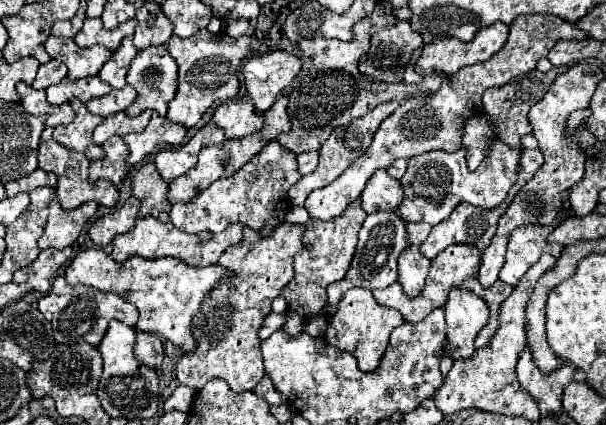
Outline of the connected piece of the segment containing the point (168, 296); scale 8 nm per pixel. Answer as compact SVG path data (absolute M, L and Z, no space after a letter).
M90 248L80 252L72 264L66 268L64 274L68 284L86 284L98 290L114 292L128 302L132 302L138 308L138 332L150 332L164 336L166 340L172 340L176 346L180 346L182 352L192 352L196 348L194 336L192 336L192 316L200 310L202 298L224 280L230 280L232 274L224 270L220 264L212 264L206 268L188 266L178 258L140 258L134 256L122 264L118 264L112 256L108 256L102 248Z

